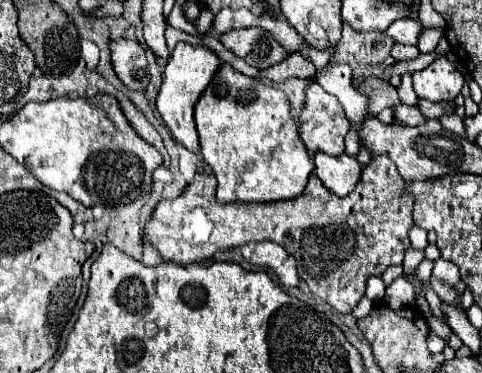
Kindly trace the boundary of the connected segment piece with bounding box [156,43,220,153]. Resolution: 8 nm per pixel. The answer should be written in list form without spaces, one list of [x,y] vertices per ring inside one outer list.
[[[178,43],[170,55],[166,69],[164,69],[164,79],[162,79],[158,97],[156,97],[156,109],[162,117],[162,121],[172,131],[174,139],[182,147],[186,147],[188,151],[194,151],[194,153],[200,153],[198,133],[196,133],[196,125],[194,125],[194,103],[198,101],[198,95],[210,83],[218,65],[220,65],[220,59],[210,49],[194,47],[188,43]]]

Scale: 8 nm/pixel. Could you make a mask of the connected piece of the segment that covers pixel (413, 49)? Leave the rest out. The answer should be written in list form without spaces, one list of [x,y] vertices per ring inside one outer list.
[[[394,43],[390,55],[392,55],[396,61],[408,61],[408,59],[414,59],[418,53],[420,53],[420,51],[418,51],[416,45],[400,45],[400,43]]]

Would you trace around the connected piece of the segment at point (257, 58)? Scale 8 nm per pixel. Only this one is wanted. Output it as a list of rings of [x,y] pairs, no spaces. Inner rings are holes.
[[[262,27],[228,31],[220,41],[248,65],[258,69],[268,69],[292,55]]]

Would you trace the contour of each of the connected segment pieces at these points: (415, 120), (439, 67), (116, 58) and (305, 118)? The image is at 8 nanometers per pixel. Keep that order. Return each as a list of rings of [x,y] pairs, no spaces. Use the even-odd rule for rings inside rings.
[[[396,105],[396,121],[404,123],[404,125],[422,125],[426,123],[426,117],[422,115],[422,111],[418,107],[410,107],[410,105]]]
[[[440,57],[426,69],[412,73],[412,81],[418,97],[428,101],[452,101],[464,85],[464,77],[446,57]]]
[[[116,39],[110,41],[110,53],[116,77],[126,85],[126,89],[144,93],[148,85],[146,49],[138,41]]]
[[[320,85],[306,89],[306,107],[302,111],[300,137],[310,155],[316,151],[328,155],[344,153],[344,109],[336,97]]]

